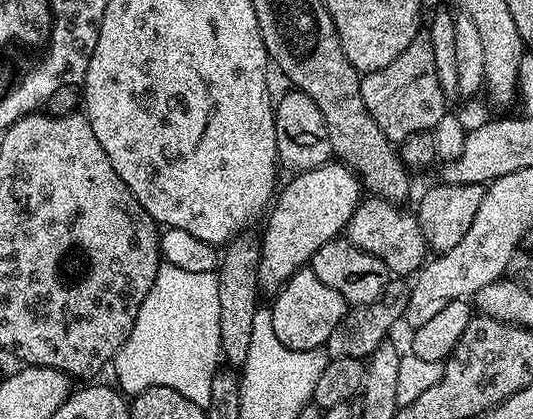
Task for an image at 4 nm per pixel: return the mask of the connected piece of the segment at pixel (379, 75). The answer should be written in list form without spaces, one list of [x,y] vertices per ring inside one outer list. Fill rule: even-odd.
[[[425,32],[418,34],[415,40],[411,40],[411,44],[407,44],[407,48],[403,48],[403,52],[399,52],[399,56],[395,56],[395,60],[387,64],[387,68],[362,74],[361,91],[363,104],[367,104],[367,112],[371,112],[371,120],[375,120],[379,128],[383,128],[383,136],[387,136],[394,144],[407,140],[407,136],[415,136],[415,132],[424,130],[432,132],[435,124],[439,124],[439,120],[443,120],[443,116],[447,113],[447,101],[443,89],[439,86],[438,73],[435,72],[434,49],[428,33]]]

